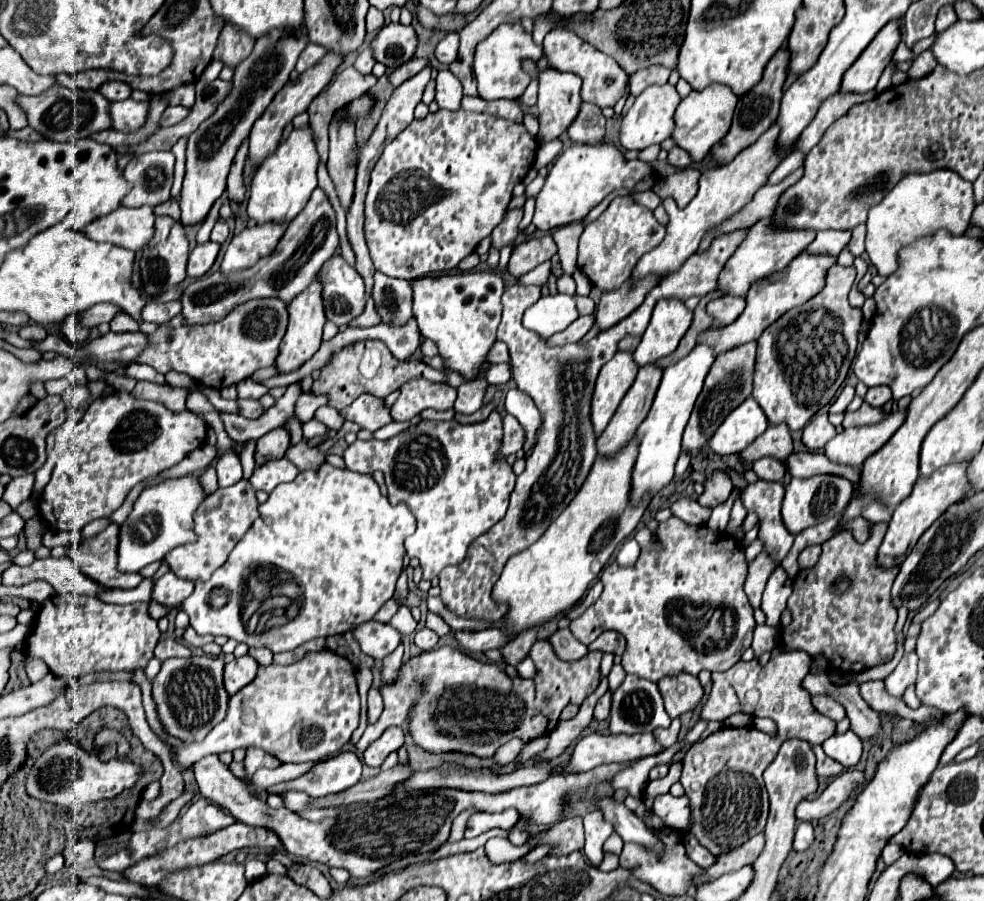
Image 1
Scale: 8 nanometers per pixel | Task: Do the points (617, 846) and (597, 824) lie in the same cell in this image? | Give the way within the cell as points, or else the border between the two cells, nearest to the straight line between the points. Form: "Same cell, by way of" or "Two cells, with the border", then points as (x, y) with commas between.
Two cells, with the border (605, 854), (603, 852), (603, 846), (605, 842), (608, 840), (608, 838), (612, 835), (613, 831), (615, 830)

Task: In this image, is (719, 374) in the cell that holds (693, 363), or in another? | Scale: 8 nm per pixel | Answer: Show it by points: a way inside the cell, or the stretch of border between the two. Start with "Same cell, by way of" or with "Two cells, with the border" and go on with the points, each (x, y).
Two cells, with the border (681, 445), (686, 424), (690, 419), (694, 404), (702, 391), (704, 380), (717, 355)

